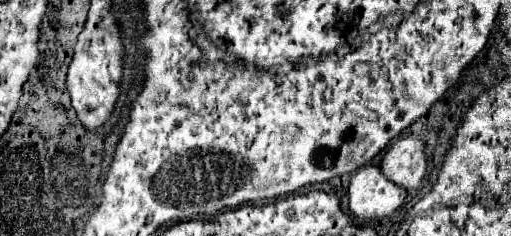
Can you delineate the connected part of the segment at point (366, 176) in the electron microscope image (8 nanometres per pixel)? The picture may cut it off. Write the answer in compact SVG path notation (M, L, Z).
M380 166L360 168L350 182L350 212L360 218L384 218L404 204L408 190L386 180Z

